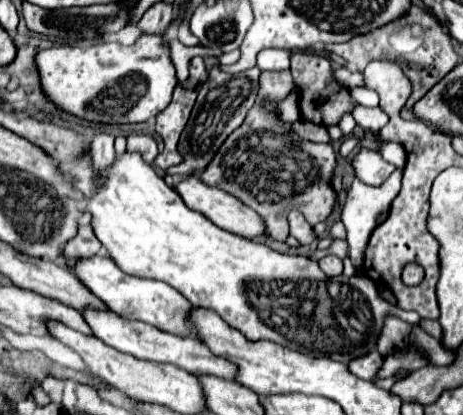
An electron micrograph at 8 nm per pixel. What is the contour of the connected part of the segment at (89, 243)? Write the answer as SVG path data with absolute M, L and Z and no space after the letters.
M79 219L79 227L77 227L77 235L67 241L67 245L63 247L63 253L71 259L81 259L81 257L89 257L95 255L101 249L101 243L97 241L97 237L93 237L93 229L91 227L83 227L83 219Z

